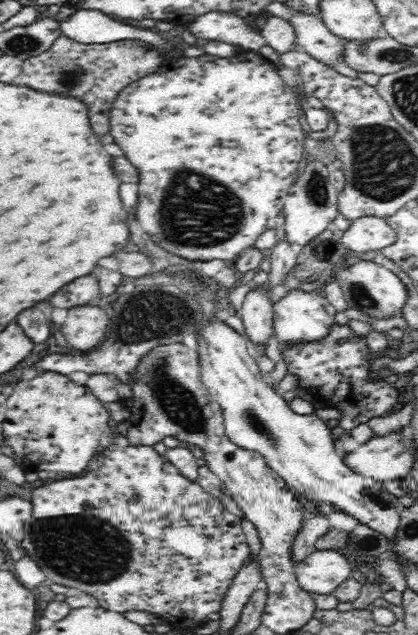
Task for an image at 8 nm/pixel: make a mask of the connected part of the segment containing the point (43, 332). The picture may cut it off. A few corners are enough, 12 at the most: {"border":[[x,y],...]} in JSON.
{"border":[[50,301],[18,315],[18,325],[32,341],[50,337]]}

